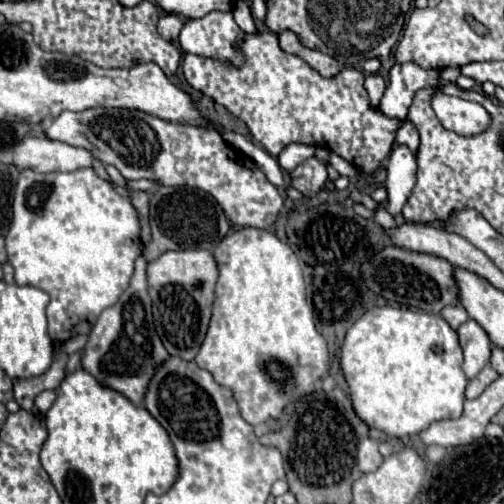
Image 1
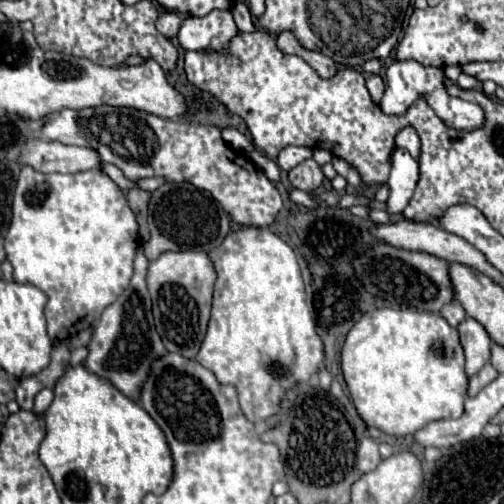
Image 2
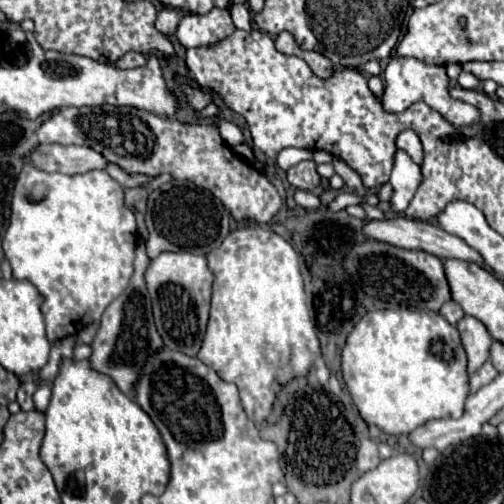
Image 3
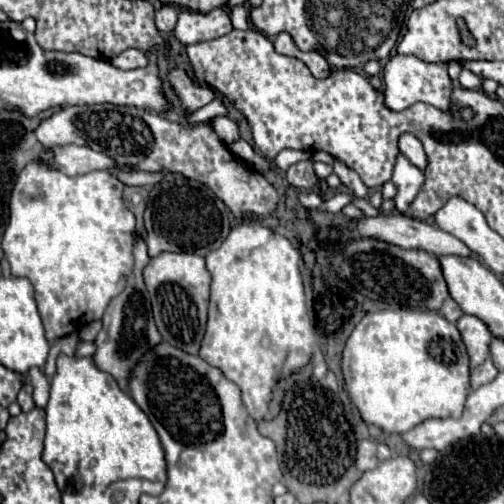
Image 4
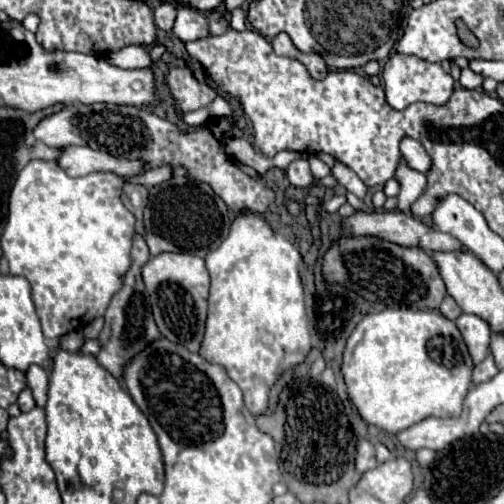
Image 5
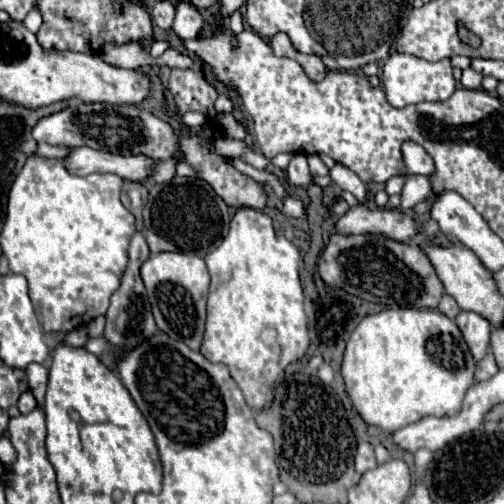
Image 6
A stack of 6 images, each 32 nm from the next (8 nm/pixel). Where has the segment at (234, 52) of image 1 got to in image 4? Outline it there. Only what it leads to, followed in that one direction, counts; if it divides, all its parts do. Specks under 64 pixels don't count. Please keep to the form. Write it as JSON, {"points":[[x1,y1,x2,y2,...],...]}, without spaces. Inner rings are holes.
{"points":[[214,8,208,14,192,12,192,10,180,10,178,24,174,30,174,36,184,44,198,44,216,40,228,32,232,32,230,14,224,8]]}

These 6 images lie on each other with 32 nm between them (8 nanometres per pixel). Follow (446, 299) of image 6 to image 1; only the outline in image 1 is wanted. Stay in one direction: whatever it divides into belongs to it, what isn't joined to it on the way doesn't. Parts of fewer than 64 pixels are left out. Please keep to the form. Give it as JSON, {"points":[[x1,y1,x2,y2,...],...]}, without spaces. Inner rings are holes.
{"points":[[456,304,456,306,446,306,446,308,442,310,442,316,444,316,444,320,446,320,454,330,468,320,468,314,466,314,466,310,464,310,460,304]]}

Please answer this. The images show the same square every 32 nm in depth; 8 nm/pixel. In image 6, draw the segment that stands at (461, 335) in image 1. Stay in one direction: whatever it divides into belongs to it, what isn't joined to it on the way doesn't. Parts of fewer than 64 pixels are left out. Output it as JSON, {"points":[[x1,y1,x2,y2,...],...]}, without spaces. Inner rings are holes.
{"points":[[460,312,454,322,458,324,474,360,482,360,490,344,490,322,474,312]]}

